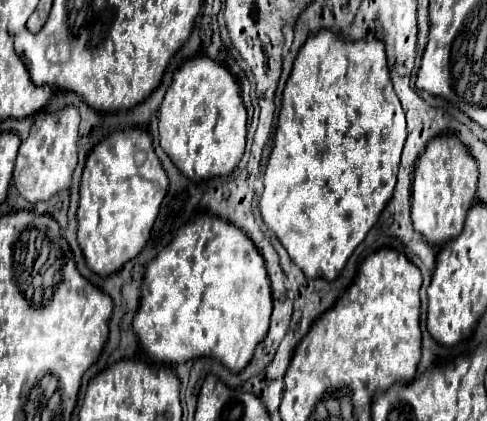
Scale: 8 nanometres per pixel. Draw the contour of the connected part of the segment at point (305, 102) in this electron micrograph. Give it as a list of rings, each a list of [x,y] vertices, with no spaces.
[[[330,30],[310,36],[296,56],[286,82],[280,124],[264,172],[260,212],[264,222],[288,250],[292,262],[308,276],[334,280],[346,266],[350,254],[364,240],[390,200],[402,146],[406,140],[406,118],[392,88],[386,50],[380,40],[350,42]]]

